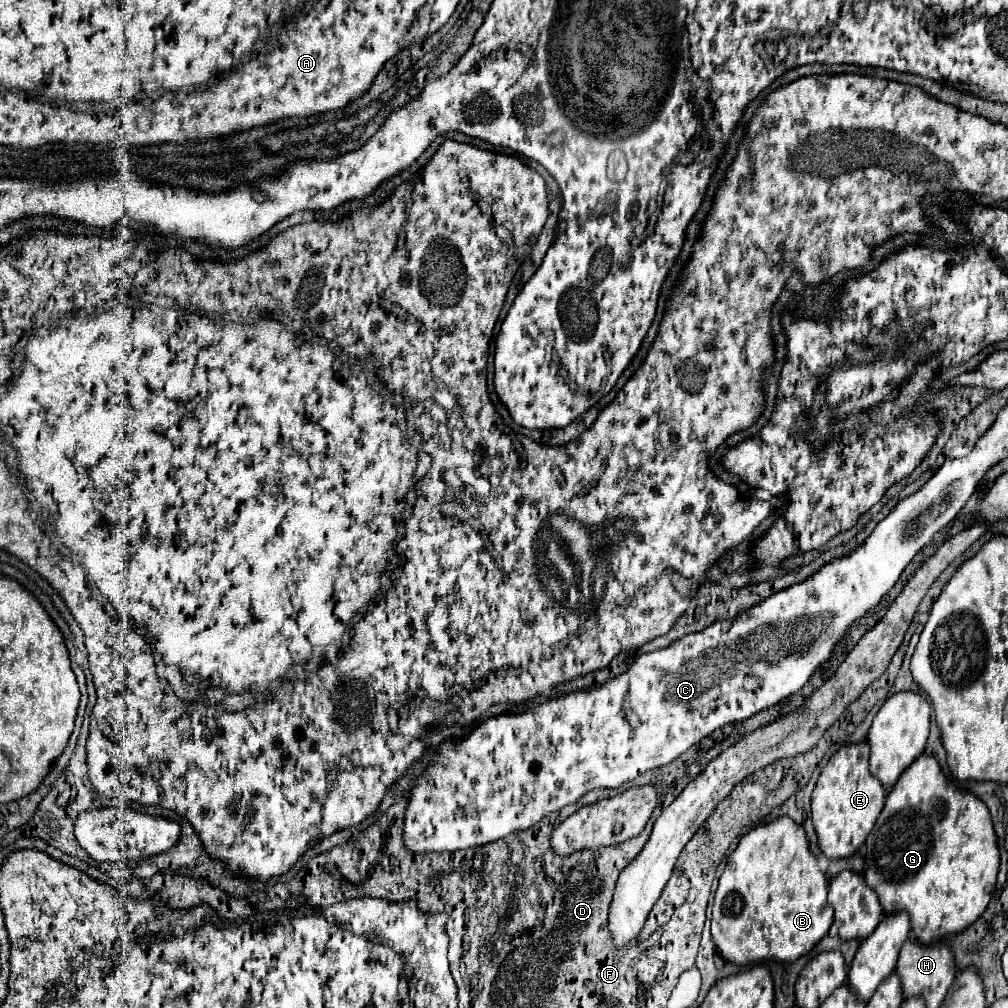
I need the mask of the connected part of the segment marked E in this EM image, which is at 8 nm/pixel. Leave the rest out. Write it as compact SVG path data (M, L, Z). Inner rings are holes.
M868 742L842 746L824 766L812 792L812 822L818 836L818 846L826 858L848 858L872 832L878 814L884 806L884 788L868 770Z

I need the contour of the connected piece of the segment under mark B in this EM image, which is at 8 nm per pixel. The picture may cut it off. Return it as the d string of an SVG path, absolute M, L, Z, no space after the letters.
M782 816L756 826L742 836L736 850L728 856L718 882L712 908L716 950L724 960L738 966L744 956L794 962L810 952L834 922L832 908L826 904L826 892L828 878L820 870L800 824Z

